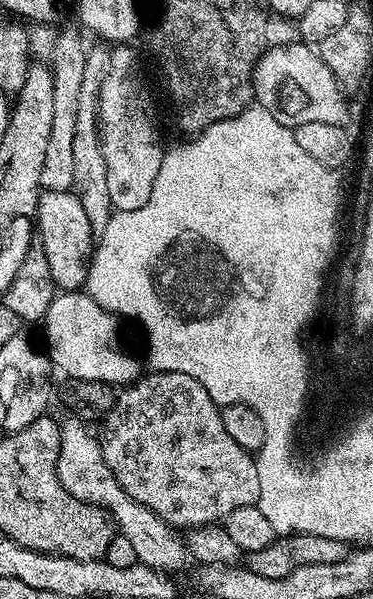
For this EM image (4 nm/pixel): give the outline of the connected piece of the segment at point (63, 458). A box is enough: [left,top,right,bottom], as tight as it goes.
[57,416,187,572]

